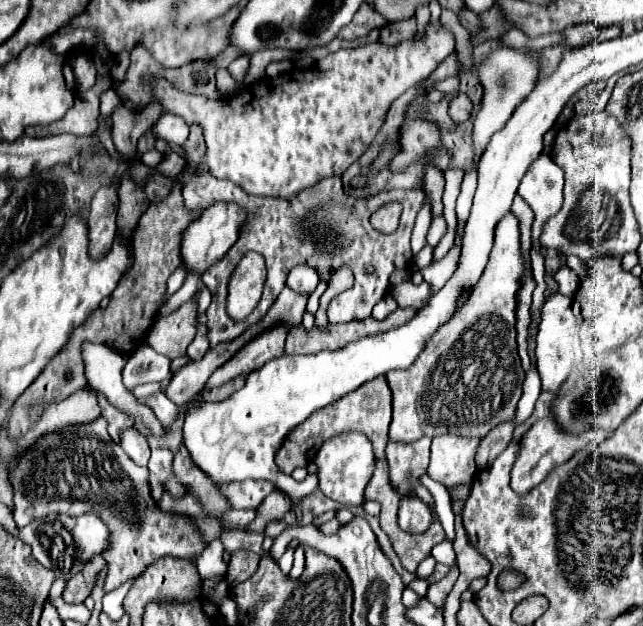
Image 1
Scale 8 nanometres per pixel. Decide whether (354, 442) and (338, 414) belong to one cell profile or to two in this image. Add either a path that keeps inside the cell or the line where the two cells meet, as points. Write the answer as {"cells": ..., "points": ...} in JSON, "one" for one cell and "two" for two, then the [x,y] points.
{"cells":"two","points":[[312,461],[316,457],[321,445],[324,445],[329,439],[352,432],[362,433],[369,438],[376,460]]}

